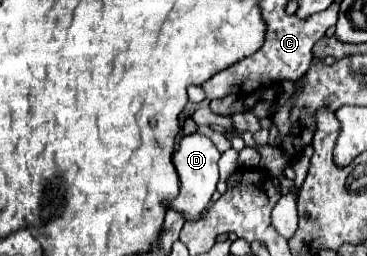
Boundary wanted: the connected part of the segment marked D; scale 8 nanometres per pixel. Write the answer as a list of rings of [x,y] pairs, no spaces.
[[[198,132],[184,136],[180,140],[178,148],[172,154],[172,162],[180,176],[180,192],[172,202],[168,202],[170,210],[180,212],[188,222],[196,222],[202,216],[218,184],[218,158],[220,158],[220,152],[216,150],[216,146]]]

